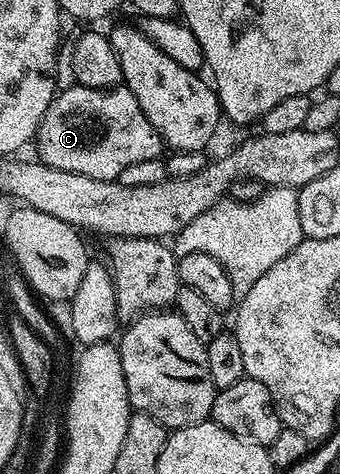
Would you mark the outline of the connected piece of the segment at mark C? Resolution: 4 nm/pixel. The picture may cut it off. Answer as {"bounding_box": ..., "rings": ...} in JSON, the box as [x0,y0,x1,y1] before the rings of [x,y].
{"bounding_box":[36,84,167,181],"rings":[[[79,84],[54,96],[37,128],[36,145],[36,156],[46,165],[104,181],[118,180],[131,163],[158,159],[167,149],[159,131],[155,131],[147,115],[143,115],[139,99],[135,99],[129,89],[92,89]]]}

